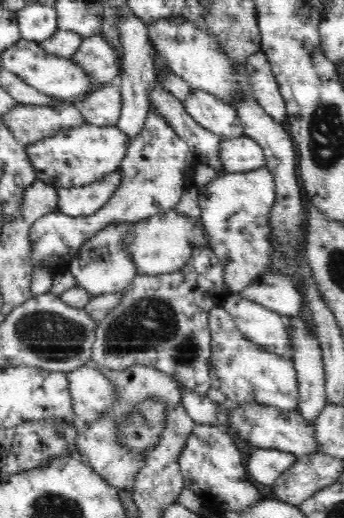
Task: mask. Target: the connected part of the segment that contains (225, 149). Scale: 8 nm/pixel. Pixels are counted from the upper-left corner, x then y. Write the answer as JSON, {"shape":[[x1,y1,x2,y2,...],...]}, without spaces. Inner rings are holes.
{"shape":[[243,134,237,138,222,139,219,160,227,173,249,172,266,166,266,156,257,142]]}

